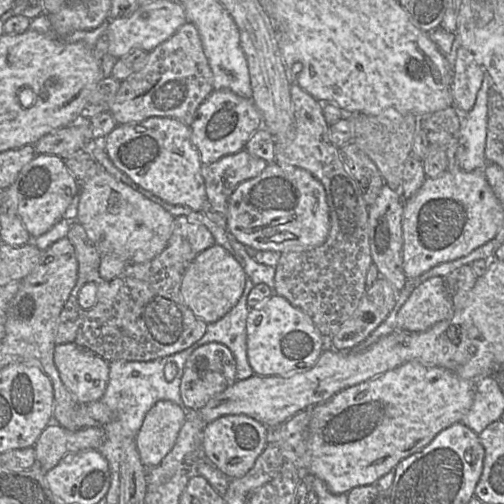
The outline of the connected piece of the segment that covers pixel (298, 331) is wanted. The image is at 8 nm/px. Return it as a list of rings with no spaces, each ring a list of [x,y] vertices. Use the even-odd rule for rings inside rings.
[[[274,293],[258,309],[250,309],[246,319],[247,358],[254,374],[286,376],[313,367],[323,352],[322,334],[310,317],[284,297]]]

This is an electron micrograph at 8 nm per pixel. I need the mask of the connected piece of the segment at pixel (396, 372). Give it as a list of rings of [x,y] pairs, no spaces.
[[[408,362],[371,379],[347,387],[314,406],[306,428],[308,472],[321,479],[333,494],[347,494],[358,486],[373,485],[397,464],[428,445],[441,431],[461,422],[471,409],[476,383],[437,366]]]

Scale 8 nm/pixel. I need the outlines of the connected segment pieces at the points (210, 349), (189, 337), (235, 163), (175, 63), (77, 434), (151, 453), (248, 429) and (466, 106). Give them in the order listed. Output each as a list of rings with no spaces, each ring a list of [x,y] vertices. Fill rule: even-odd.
[[[210,342],[198,346],[188,357],[180,385],[186,409],[199,410],[215,395],[225,391],[236,381],[236,363],[231,351],[223,344]]]
[[[186,216],[174,219],[173,232],[165,249],[152,260],[128,266],[111,280],[102,278],[99,272],[100,256],[86,229],[77,221],[73,222],[68,233],[77,261],[77,282],[66,301],[59,318],[56,344],[73,343],[84,347],[108,362],[151,361],[169,357],[197,343],[205,334],[207,324],[194,315],[186,305],[181,285],[184,274],[195,257],[215,244],[214,238],[206,226],[192,222]],[[86,283],[96,284],[96,303],[84,309],[79,303],[79,292]]]
[[[246,150],[226,155],[211,163],[202,164],[207,200],[211,206],[227,216],[228,199],[237,186],[262,173],[268,163]]]
[[[186,21],[174,35],[149,52],[148,60],[141,70],[121,82],[110,112],[118,125],[137,124],[151,117],[169,117],[189,127],[197,109],[213,91],[213,73],[200,34],[193,23]]]
[[[52,419],[33,446],[39,468],[46,472],[67,454],[98,449],[104,437],[102,426],[69,431]]]
[[[169,400],[158,401],[148,411],[135,437],[146,468],[158,466],[170,453],[185,419],[184,409]]]
[[[225,415],[205,425],[202,448],[205,455],[228,477],[245,476],[254,466],[267,442],[267,427],[257,420],[243,415]]]
[[[458,47],[452,66],[453,107],[458,112],[470,111],[484,79],[484,70],[465,48]]]

